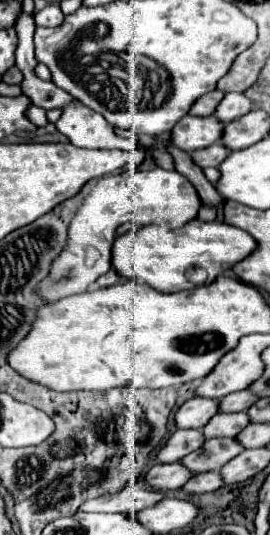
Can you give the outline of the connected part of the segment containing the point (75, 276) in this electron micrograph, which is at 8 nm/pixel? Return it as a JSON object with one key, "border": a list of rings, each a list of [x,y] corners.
{"border":[[[156,167],[152,171],[138,169],[102,177],[74,215],[70,223],[70,245],[66,251],[62,251],[58,261],[54,261],[54,267],[50,269],[46,281],[40,283],[40,295],[48,303],[54,303],[62,297],[86,291],[100,275],[104,275],[112,267],[110,251],[118,225],[130,221],[138,225],[156,223],[176,229],[196,219],[200,205],[202,201],[194,185],[190,187],[188,179],[178,171],[164,171]]]}

